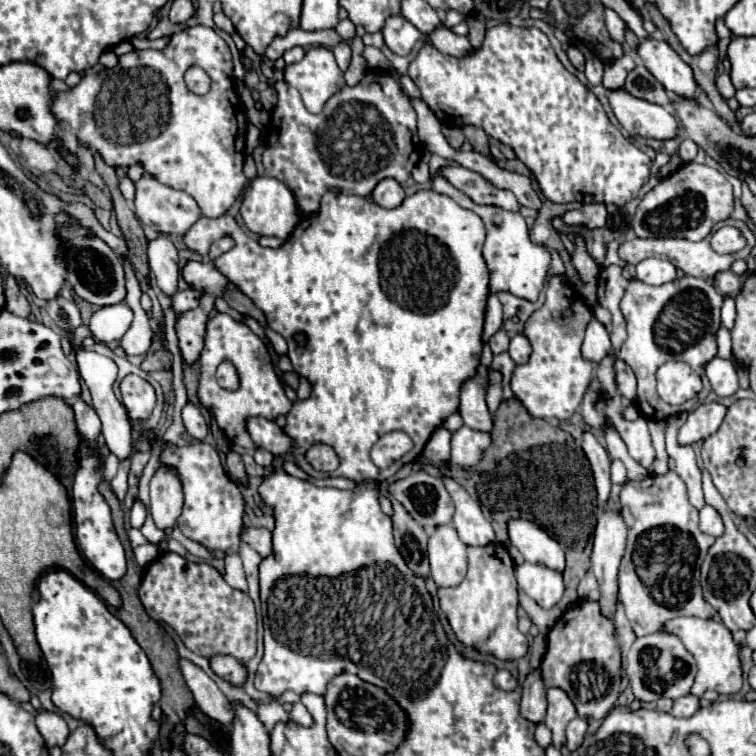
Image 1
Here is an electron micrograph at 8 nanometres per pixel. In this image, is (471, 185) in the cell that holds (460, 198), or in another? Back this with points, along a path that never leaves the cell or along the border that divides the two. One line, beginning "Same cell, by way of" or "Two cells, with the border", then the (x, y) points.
Two cells, with the border (437, 175), (446, 178), (457, 190), (464, 192), (477, 204), (504, 208), (505, 210), (519, 213)

